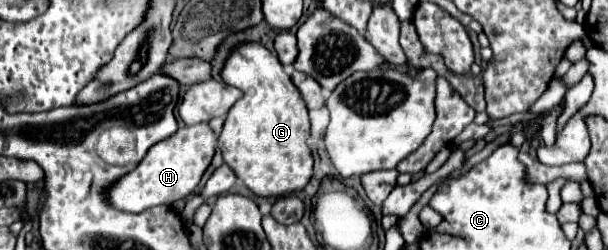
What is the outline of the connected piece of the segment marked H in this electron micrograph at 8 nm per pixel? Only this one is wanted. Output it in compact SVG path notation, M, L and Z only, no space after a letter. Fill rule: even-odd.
M199 123L193 127L181 127L175 135L171 135L165 141L159 141L153 145L145 159L115 187L109 191L111 205L119 207L121 211L131 211L131 213L141 213L143 209L155 207L155 205L173 205L179 199L185 199L191 195L207 167L211 165L211 159L215 155L217 147L217 135L209 127L209 123Z

